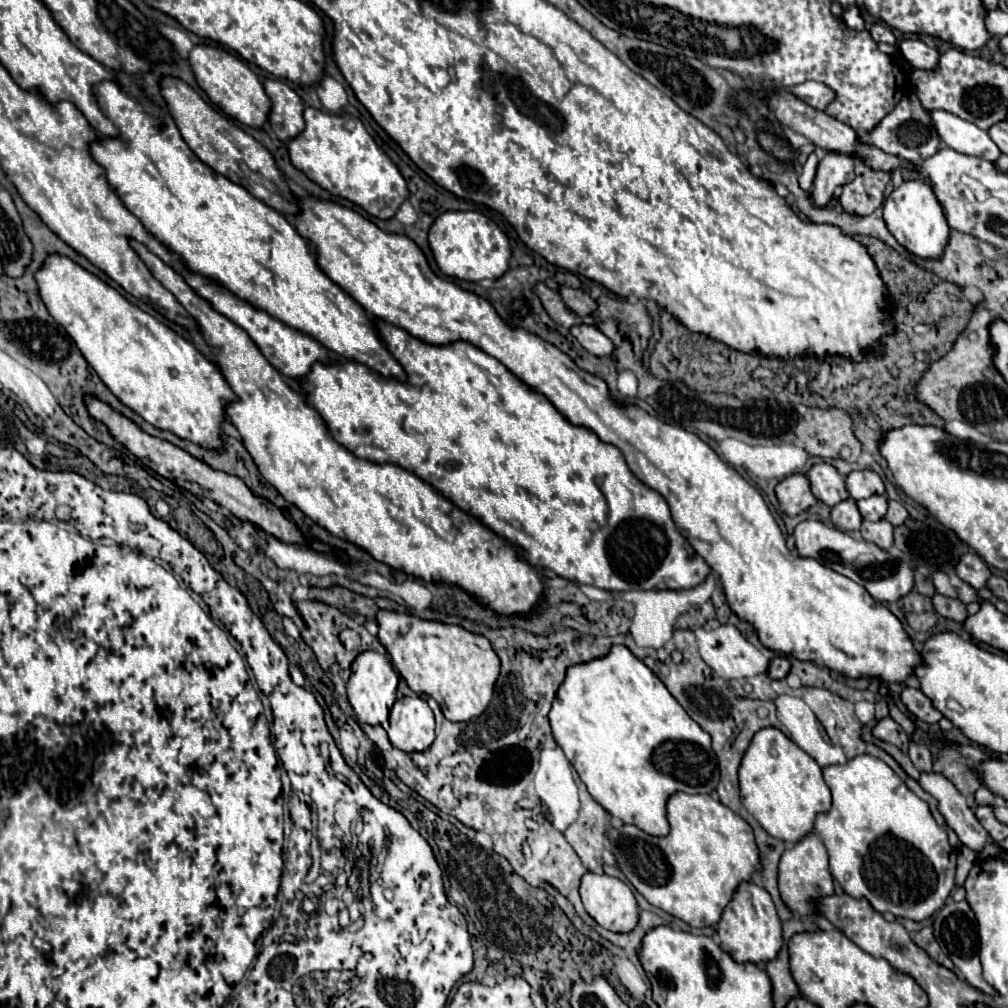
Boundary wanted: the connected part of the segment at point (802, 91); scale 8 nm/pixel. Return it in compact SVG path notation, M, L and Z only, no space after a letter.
M802 82L790 88L790 92L812 108L826 108L836 98L836 94L832 94L832 90L828 90L828 86L824 86L822 82Z

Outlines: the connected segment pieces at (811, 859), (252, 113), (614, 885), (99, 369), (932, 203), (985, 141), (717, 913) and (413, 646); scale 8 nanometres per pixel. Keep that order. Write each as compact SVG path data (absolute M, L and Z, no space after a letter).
M808 832L800 842L784 850L778 864L778 886L780 886L782 900L792 910L798 910L802 916L816 912L816 898L834 894L834 882L828 870L828 854L824 844L814 832Z
M198 44L190 50L188 62L190 62L190 68L194 72L198 86L208 94L212 104L216 104L224 114L228 114L248 126L262 128L262 124L266 122L268 112L270 112L270 100L268 100L258 76L238 56L230 54L228 50L224 50L220 46Z
M586 872L580 878L580 898L586 912L606 930L630 932L638 922L636 898L618 878Z
M48 254L34 280L46 310L64 326L86 362L120 402L160 430L170 430L202 448L216 450L222 446L218 424L224 418L226 404L236 396L220 370L194 344L128 302L118 290L68 256Z
M920 176L904 180L898 188L892 190L892 194L884 202L884 220L894 238L912 254L924 258L938 258L944 252L944 246L948 244L950 226L944 218L942 206L934 190Z
M932 110L928 112L928 116L932 118L940 140L946 142L956 152L978 156L990 162L998 160L1000 150L996 148L996 144L988 138L984 130L980 130L978 126L972 126L972 122L964 122L962 118L956 118L946 110Z
M676 792L666 802L666 816L670 822L670 832L662 838L650 836L638 826L620 824L618 828L610 826L606 832L606 850L616 856L616 866L628 878L628 882L656 908L684 920L694 928L712 926L720 920L724 906L730 902L732 892L744 880L750 880L752 874L760 868L758 848L754 844L752 828L722 802L714 800L708 794L684 794Z
M380 610L376 622L378 640L392 656L398 674L414 692L432 696L448 720L470 720L486 710L492 700L494 682L500 674L500 660L482 634L468 632L456 624L422 620L392 610Z

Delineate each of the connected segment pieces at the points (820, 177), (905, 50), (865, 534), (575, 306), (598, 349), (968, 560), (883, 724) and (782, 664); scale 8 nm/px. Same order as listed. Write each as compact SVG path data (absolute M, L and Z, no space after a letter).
M826 152L826 156L818 162L818 172L812 186L812 200L816 206L826 206L834 196L834 190L852 180L856 160L858 156L852 154Z
M908 38L900 44L900 52L902 56L910 62L912 68L920 68L920 70L934 70L936 68L936 62L940 58L940 54L926 46L922 40L916 40L916 38Z
M864 520L860 526L862 538L868 542L874 542L882 550L888 550L892 546L892 532L894 532L894 526L888 520L878 520L878 522Z
M560 286L558 290L562 302L574 312L574 314L580 314L580 316L588 316L596 310L596 302L584 292L584 290L574 290L574 288L568 288L568 286Z
M576 324L570 328L572 336L594 356L612 356L614 344L610 338L606 338L596 326L590 324Z
M968 552L960 558L960 562L956 564L956 574L976 590L984 588L986 580L990 578L990 570L988 570L986 562L980 556L976 556L974 552Z
M890 716L876 722L876 726L872 728L872 736L874 736L876 740L880 740L880 742L894 744L894 746L900 748L904 754L908 752L910 740L906 738L906 734L904 734L904 730L900 728L900 724L896 724Z
M776 656L770 660L770 668L768 668L768 676L770 678L784 678L790 670L790 662L782 656Z

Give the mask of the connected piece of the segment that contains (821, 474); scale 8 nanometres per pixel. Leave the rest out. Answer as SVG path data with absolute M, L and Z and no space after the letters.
M826 462L814 464L806 476L810 480L812 494L818 500L822 500L824 504L834 506L848 498L848 490L844 486L844 476L840 476L832 464L826 464Z

